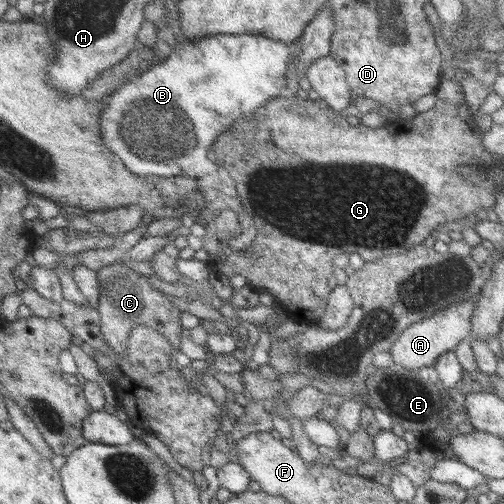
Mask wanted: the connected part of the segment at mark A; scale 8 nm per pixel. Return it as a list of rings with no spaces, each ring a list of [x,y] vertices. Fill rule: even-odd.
[[[462,301],[456,303],[432,316],[428,316],[418,322],[410,324],[408,328],[401,331],[401,335],[394,341],[390,348],[392,363],[417,373],[424,367],[432,367],[436,360],[445,353],[453,352],[461,340],[471,334],[471,318],[476,301]]]

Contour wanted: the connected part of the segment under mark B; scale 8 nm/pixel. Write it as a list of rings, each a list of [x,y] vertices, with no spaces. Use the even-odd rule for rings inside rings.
[[[227,34],[184,40],[171,50],[169,56],[160,59],[160,62],[147,68],[144,73],[130,78],[106,98],[106,108],[100,112],[99,120],[102,142],[135,175],[174,177],[183,174],[196,180],[208,212],[218,216],[221,210],[230,209],[238,214],[242,238],[238,238],[238,244],[232,244],[232,248],[249,248],[260,238],[260,234],[255,222],[244,214],[237,194],[235,175],[221,169],[207,154],[217,137],[230,126],[235,126],[240,119],[250,116],[251,112],[269,100],[288,94],[285,74],[291,53],[292,47],[282,41],[258,35]]]

